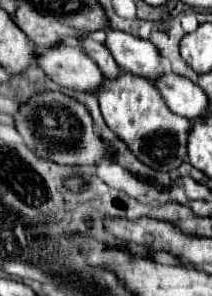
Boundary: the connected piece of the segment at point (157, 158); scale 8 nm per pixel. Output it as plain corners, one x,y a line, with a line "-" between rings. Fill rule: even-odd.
120,71
116,79
102,77
102,83
96,91
104,121
108,127
128,143
128,147
136,153
140,161
144,161
150,169
170,173
186,161
186,133
188,119
172,113
156,87
148,83
148,79
132,75
130,71

